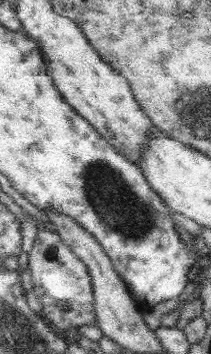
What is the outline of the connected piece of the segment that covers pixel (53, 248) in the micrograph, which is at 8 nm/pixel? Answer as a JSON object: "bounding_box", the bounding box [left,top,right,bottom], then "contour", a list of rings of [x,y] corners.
{"bounding_box":[29,230,98,337],"contour":[[[39,230],[29,255],[35,293],[44,307],[42,313],[60,331],[60,335],[68,337],[81,325],[98,323],[95,283],[90,268],[58,231]]]}

